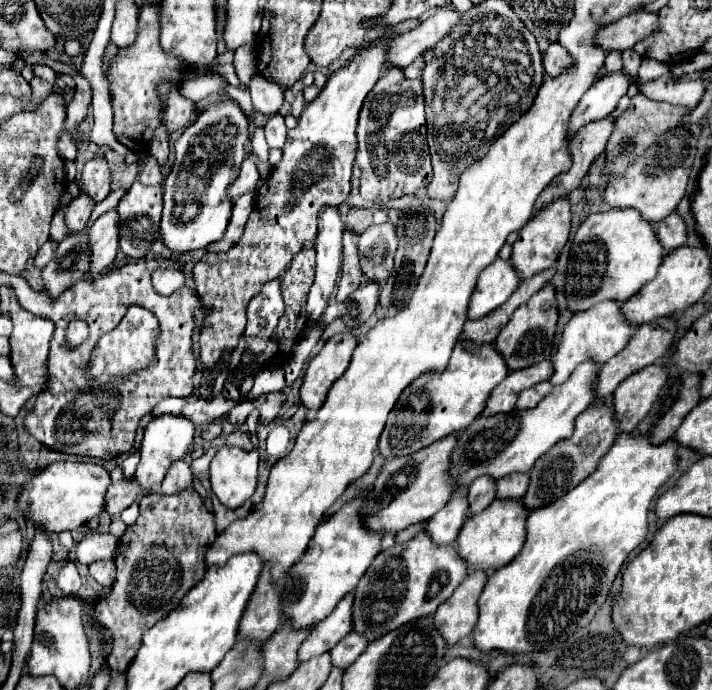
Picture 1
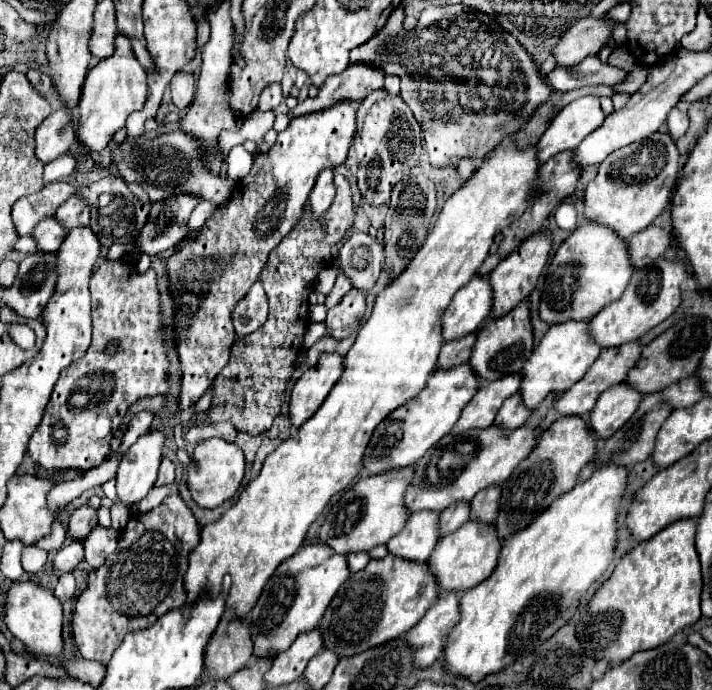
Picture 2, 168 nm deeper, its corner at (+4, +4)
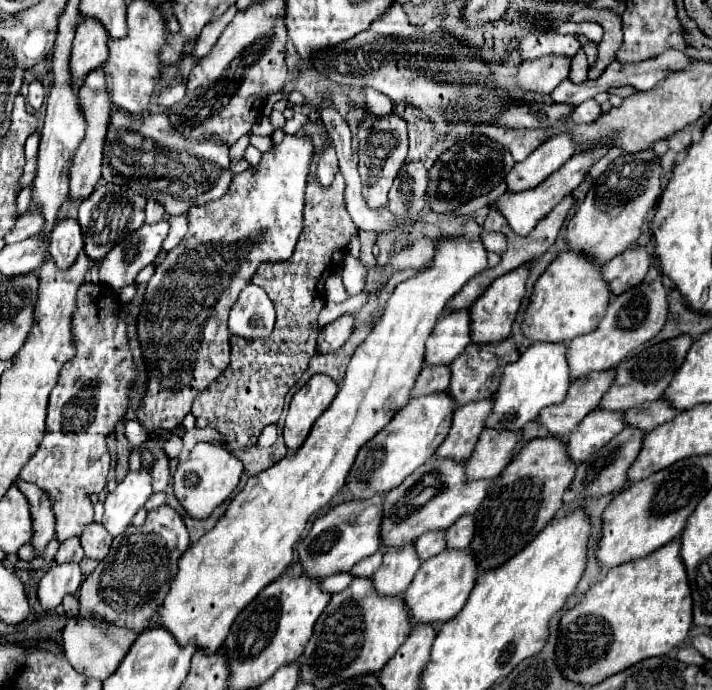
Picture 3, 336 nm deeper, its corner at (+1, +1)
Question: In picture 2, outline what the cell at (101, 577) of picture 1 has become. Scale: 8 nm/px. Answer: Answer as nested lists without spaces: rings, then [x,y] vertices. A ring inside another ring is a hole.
[[[95,526],[91,530],[91,534],[83,540],[83,548],[85,548],[85,560],[89,562],[91,568],[99,568],[105,558],[115,552],[117,548],[117,538],[119,534],[113,528],[103,528],[103,526]]]

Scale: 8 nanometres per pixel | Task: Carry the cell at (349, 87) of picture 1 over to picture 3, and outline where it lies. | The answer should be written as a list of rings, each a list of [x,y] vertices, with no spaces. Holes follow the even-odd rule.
[[[286,135],[272,153],[264,153],[256,167],[234,175],[230,191],[206,205],[194,205],[188,211],[190,231],[186,237],[166,253],[166,259],[156,267],[154,277],[148,281],[144,305],[138,317],[138,335],[148,361],[150,383],[148,393],[140,403],[138,419],[148,433],[156,429],[176,429],[190,413],[192,401],[214,379],[222,375],[230,361],[230,331],[228,313],[232,303],[252,281],[260,263],[274,263],[290,259],[298,235],[302,231],[304,215],[304,189],[310,177],[310,165],[314,159],[314,141],[308,135]]]

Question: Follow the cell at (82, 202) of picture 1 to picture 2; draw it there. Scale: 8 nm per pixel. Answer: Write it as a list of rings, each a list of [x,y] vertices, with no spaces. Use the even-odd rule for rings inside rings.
[[[47,218],[43,222],[39,222],[39,226],[33,230],[31,234],[37,242],[37,252],[57,252],[61,240],[67,236],[67,232],[63,232],[63,228],[59,228],[59,224],[55,224],[55,218]]]

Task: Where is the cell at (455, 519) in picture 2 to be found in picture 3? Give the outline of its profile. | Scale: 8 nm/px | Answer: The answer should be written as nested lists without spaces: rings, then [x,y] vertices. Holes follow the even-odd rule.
[[[428,531],[416,539],[416,551],[422,561],[438,555],[446,549],[446,531]]]

